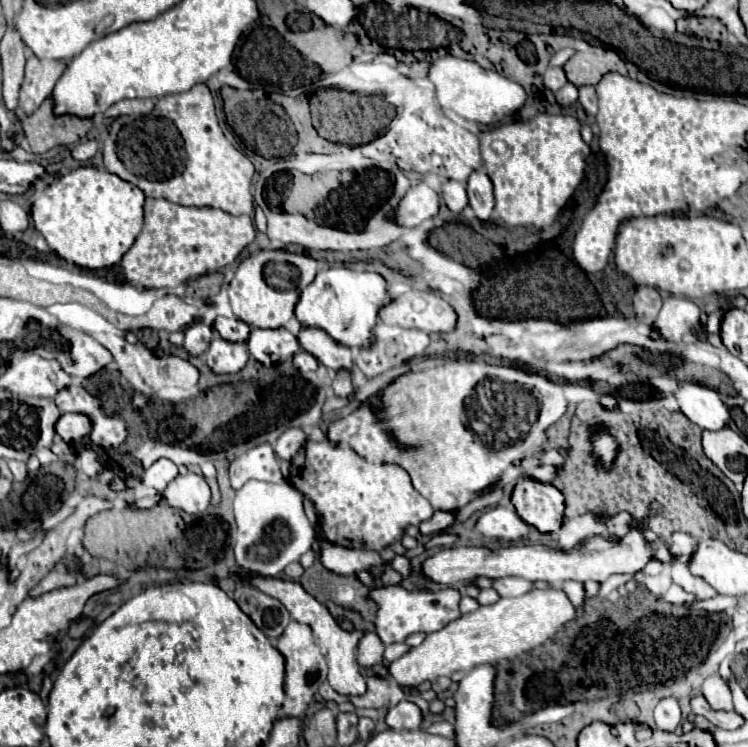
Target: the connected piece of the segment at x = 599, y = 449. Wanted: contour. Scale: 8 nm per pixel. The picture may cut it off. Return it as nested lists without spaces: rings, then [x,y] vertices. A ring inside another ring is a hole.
[[[608,431],[594,433],[594,455],[600,467],[608,469],[612,465],[612,461],[616,459],[616,449],[618,449],[618,441],[610,437]]]

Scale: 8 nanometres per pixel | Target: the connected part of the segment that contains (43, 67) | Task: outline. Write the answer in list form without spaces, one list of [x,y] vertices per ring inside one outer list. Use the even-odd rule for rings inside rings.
[[[30,57],[20,89],[20,107],[40,105],[46,97],[50,97],[50,91],[54,89],[54,83],[62,75],[62,71],[64,63],[38,63],[38,59]]]

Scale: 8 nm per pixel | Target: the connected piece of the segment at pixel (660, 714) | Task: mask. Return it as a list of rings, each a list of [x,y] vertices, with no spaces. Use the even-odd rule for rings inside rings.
[[[674,697],[662,699],[656,709],[654,709],[654,719],[658,729],[662,731],[676,731],[678,725],[682,723],[682,713],[678,707],[678,701]]]

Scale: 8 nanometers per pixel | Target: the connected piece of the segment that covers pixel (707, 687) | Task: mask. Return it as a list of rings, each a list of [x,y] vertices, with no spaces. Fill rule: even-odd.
[[[714,675],[704,681],[702,695],[706,695],[706,701],[712,709],[732,709],[732,697],[728,697],[728,687],[720,675]]]

